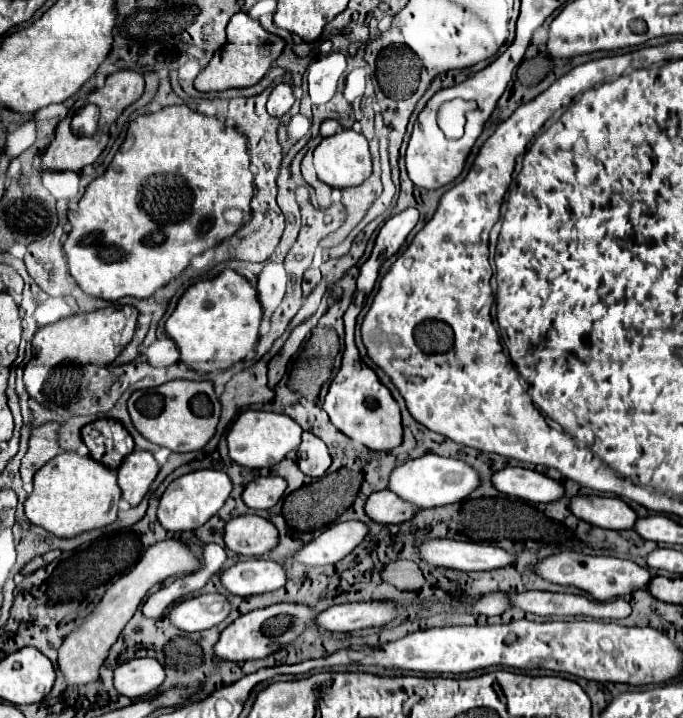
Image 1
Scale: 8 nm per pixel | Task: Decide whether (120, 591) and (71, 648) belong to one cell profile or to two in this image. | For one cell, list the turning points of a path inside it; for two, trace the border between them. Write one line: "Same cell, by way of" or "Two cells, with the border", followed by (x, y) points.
Same cell, by way of (95, 626)

